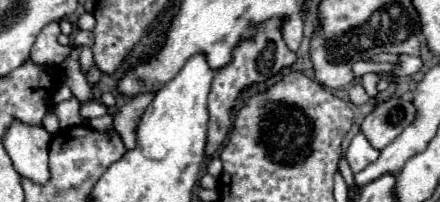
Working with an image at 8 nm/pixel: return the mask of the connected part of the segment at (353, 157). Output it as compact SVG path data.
M356 134L350 142L348 152L346 152L346 160L348 160L352 172L360 172L360 166L372 164L374 162L374 152L378 152L378 150L372 148L362 134Z

